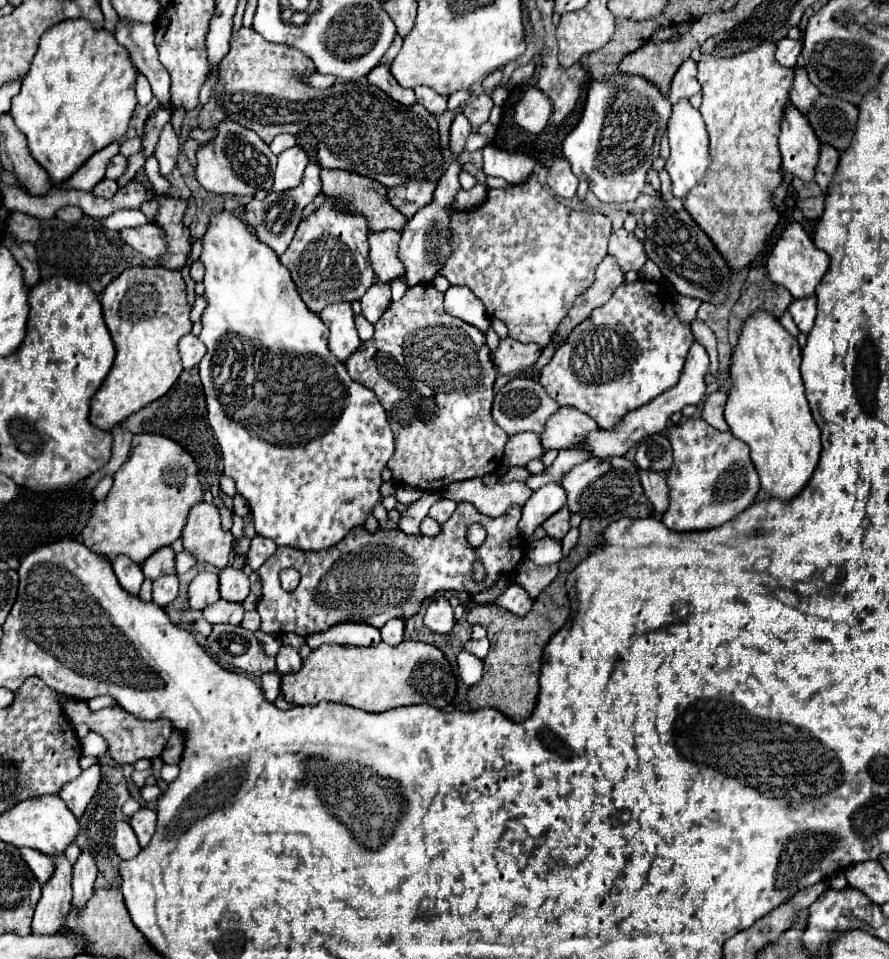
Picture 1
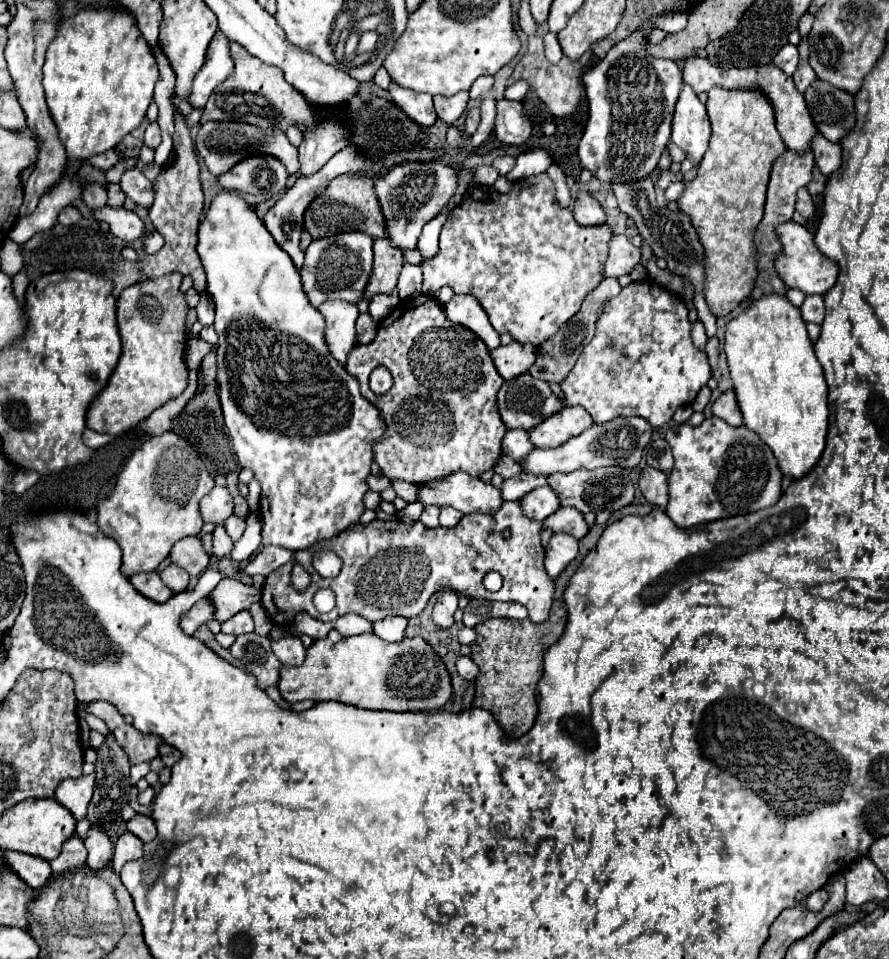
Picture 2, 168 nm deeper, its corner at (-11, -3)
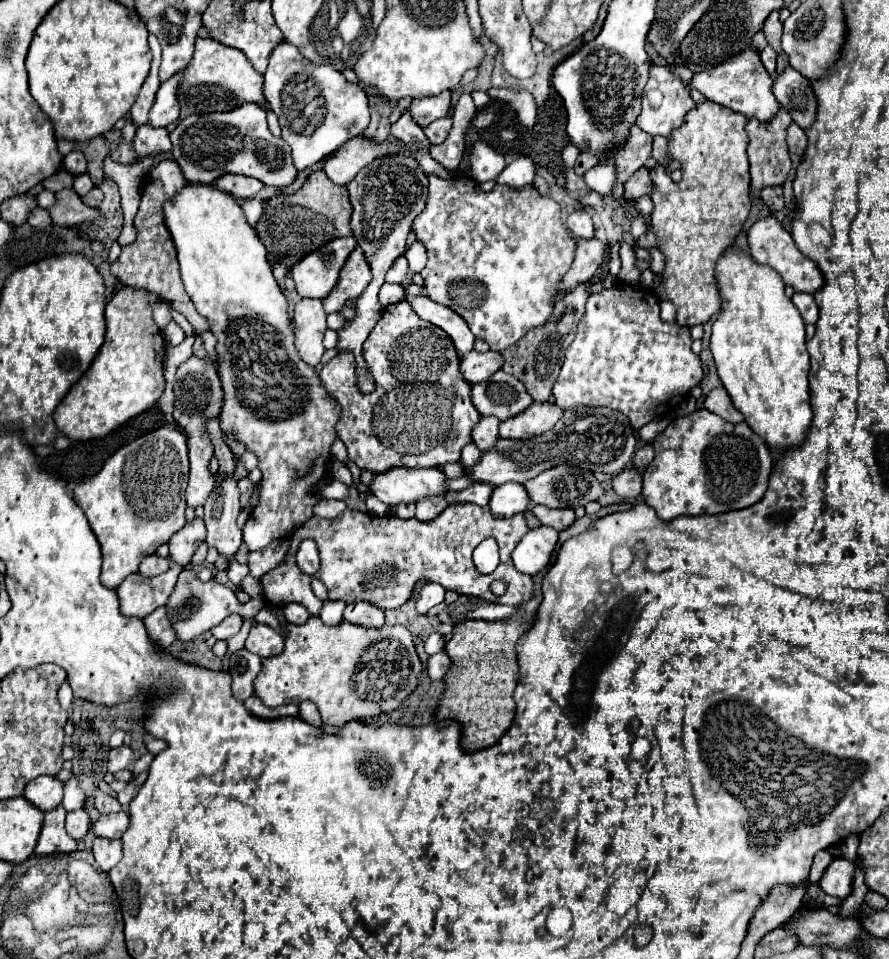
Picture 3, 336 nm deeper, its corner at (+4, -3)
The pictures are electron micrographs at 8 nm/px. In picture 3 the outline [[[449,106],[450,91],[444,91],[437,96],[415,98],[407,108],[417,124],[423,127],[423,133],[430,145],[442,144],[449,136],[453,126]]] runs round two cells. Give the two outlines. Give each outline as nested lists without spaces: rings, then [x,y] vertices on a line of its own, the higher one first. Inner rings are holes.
[[[444,91],[437,96],[428,98],[415,98],[410,103],[409,111],[416,119],[417,124],[425,127],[432,124],[438,118],[444,118],[451,114],[450,106],[450,91]]]
[[[448,114],[444,118],[438,118],[432,124],[423,127],[423,133],[425,133],[430,145],[439,145],[448,138],[452,126],[453,119],[451,114]]]

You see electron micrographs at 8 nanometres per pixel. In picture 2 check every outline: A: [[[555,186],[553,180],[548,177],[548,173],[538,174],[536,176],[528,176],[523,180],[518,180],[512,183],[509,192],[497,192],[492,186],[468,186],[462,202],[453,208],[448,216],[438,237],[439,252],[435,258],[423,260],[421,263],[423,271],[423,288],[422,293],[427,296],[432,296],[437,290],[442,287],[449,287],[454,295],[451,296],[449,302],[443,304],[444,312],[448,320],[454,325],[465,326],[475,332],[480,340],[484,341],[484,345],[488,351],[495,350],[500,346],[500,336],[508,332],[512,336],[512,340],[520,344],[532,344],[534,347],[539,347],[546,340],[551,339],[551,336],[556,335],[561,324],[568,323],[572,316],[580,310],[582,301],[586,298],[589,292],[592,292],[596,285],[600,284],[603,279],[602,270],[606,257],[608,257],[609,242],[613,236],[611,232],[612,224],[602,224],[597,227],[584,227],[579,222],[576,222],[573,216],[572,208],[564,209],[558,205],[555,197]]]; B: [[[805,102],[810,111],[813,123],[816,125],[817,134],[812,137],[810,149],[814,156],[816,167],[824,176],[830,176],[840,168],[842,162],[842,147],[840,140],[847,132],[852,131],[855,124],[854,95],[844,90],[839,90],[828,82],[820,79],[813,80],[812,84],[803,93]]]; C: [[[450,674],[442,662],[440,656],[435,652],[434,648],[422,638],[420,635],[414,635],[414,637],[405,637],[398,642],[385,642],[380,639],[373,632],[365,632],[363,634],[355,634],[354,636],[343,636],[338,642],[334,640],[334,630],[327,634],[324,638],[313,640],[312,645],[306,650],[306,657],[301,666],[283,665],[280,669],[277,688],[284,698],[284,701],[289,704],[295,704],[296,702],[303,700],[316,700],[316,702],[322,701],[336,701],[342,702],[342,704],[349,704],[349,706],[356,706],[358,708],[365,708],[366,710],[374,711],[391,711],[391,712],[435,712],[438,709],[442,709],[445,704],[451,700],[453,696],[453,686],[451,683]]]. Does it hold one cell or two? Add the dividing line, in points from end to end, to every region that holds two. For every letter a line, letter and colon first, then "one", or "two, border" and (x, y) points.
A: two, border (454, 295), (457, 293), (471, 295), (486, 314), (488, 322), (493, 329), (500, 334)
B: two, border (817, 133), (825, 139), (838, 143)
C: one

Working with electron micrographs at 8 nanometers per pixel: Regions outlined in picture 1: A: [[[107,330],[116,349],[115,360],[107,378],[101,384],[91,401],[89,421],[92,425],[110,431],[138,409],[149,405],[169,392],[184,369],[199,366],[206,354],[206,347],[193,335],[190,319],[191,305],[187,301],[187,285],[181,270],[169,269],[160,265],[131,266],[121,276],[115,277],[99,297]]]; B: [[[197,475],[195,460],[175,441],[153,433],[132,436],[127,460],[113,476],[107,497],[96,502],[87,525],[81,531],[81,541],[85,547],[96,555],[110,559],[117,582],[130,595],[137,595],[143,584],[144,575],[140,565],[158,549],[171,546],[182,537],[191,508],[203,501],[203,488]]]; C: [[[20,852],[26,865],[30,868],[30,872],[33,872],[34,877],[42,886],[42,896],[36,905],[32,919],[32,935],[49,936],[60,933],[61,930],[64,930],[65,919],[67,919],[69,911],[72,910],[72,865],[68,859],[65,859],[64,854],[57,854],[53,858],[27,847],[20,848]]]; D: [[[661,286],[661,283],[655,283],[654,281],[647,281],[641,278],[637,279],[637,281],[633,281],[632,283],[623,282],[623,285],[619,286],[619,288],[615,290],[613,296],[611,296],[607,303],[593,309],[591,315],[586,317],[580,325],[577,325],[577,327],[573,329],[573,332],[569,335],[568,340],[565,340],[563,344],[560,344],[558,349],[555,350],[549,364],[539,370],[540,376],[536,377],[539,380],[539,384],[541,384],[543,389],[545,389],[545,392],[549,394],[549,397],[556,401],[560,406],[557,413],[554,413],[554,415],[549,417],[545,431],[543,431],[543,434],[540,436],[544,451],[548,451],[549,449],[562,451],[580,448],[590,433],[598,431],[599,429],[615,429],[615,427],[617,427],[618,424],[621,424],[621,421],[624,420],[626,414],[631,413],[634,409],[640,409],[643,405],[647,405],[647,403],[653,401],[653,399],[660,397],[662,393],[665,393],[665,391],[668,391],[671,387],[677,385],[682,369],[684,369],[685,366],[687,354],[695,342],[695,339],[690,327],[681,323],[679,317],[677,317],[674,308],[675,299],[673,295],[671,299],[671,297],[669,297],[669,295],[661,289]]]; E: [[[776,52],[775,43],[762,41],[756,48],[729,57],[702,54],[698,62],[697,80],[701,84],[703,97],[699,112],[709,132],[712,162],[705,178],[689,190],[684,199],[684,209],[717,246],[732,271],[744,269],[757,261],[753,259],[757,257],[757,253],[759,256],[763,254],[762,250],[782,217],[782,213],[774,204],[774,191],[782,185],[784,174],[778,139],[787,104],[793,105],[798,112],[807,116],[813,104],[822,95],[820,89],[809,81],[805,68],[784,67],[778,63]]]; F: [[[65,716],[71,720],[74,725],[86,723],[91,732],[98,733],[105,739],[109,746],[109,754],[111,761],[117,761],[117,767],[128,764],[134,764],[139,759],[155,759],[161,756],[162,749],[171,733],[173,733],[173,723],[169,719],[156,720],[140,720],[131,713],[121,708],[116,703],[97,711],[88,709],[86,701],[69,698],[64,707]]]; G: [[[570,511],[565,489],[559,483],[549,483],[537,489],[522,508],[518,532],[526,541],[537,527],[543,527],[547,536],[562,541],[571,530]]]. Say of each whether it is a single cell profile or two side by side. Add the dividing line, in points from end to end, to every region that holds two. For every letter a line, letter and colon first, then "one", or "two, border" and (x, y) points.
A: two, border (190, 333), (188, 332), (177, 343), (180, 361), (184, 368)
B: two, border (110, 560), (114, 556), (126, 555), (139, 565)
C: two, border (54, 858), (53, 872), (49, 879), (41, 885)
D: two, border (560, 407), (573, 406), (578, 408), (588, 414), (600, 428)
E: two, border (794, 68), (793, 81), (789, 90), (789, 103)
F: one
G: two, border (566, 507), (563, 506), (539, 525)

